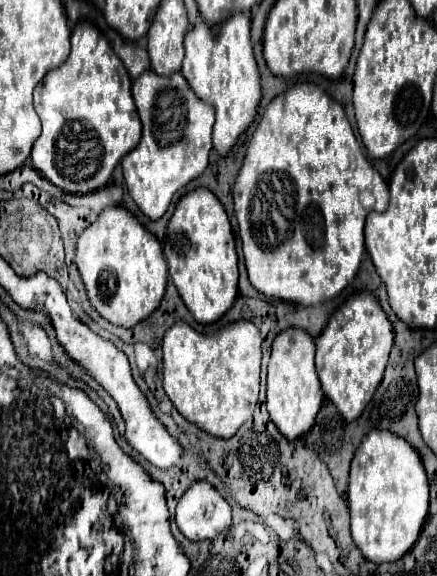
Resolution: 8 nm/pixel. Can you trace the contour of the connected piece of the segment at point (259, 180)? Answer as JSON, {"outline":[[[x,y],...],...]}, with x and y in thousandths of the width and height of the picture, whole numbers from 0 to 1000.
{"outline":[[[723,146],[664,149],[609,184],[531,326],[572,493],[604,514],[700,531],[764,517],[824,465],[838,372],[883,365],[888,337],[886,316],[828,267],[787,188]]]}

